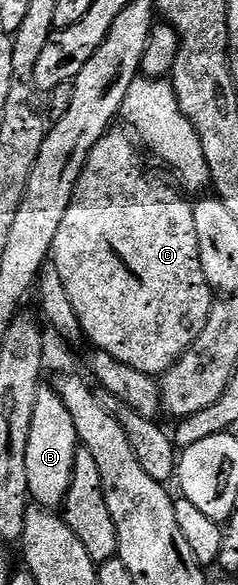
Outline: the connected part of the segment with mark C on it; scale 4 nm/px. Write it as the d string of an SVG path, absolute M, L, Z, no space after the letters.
M119 126L113 127L105 132L104 137L94 146L94 150L90 150L90 158L78 178L70 210L66 210L66 218L62 218L58 234L54 234L50 260L58 270L58 275L62 277L66 295L70 297L70 303L74 306L74 314L78 314L80 329L83 330L87 343L92 343L93 349L110 354L118 362L126 362L126 366L134 366L134 370L142 370L142 374L160 378L180 361L182 354L196 341L198 334L206 330L206 318L210 318L214 293L206 282L206 274L202 274L202 262L198 254L198 230L194 226L192 204L184 201L170 185L159 184L158 181L148 177L148 172L144 169L144 160L140 157L141 149L133 133L128 132L123 132Z

